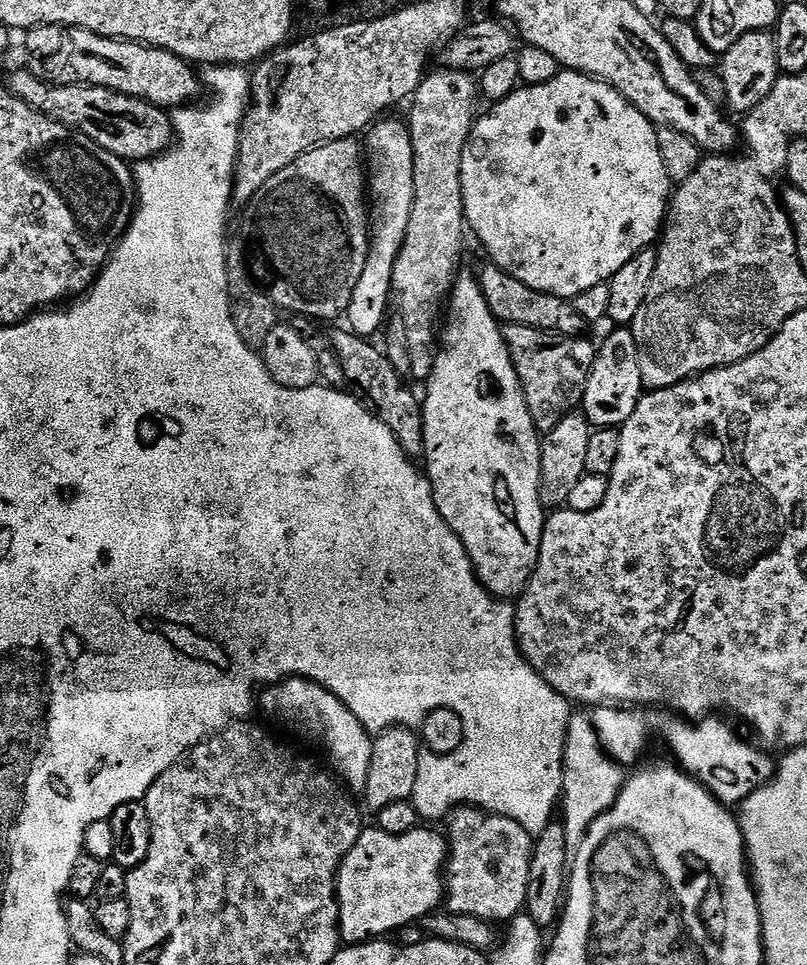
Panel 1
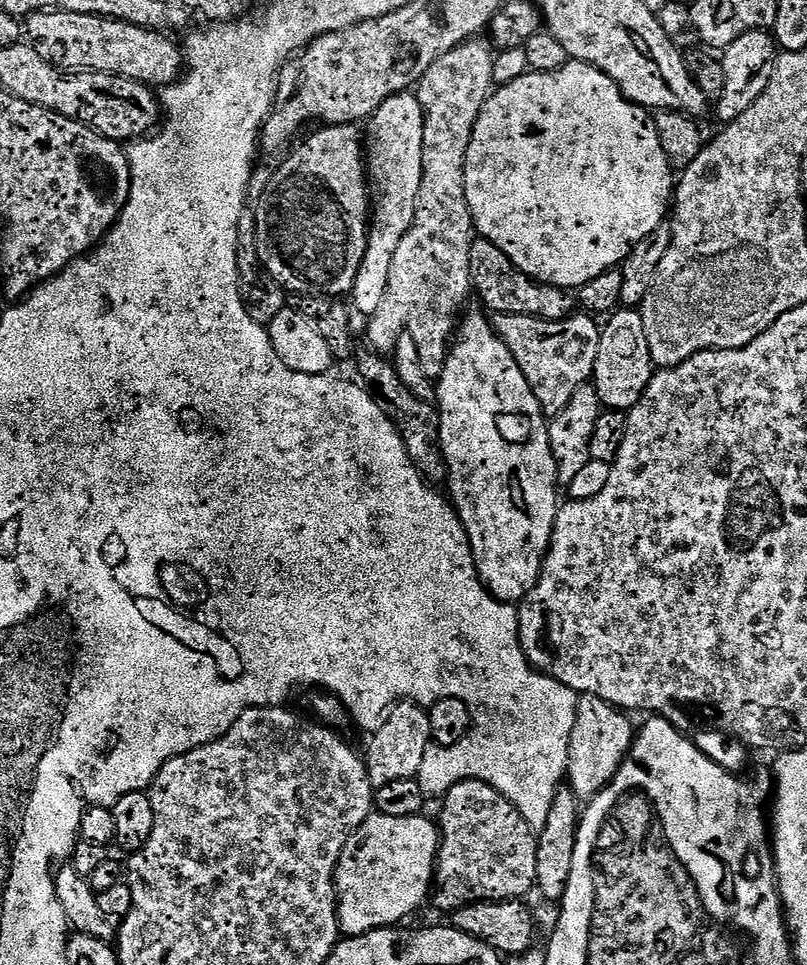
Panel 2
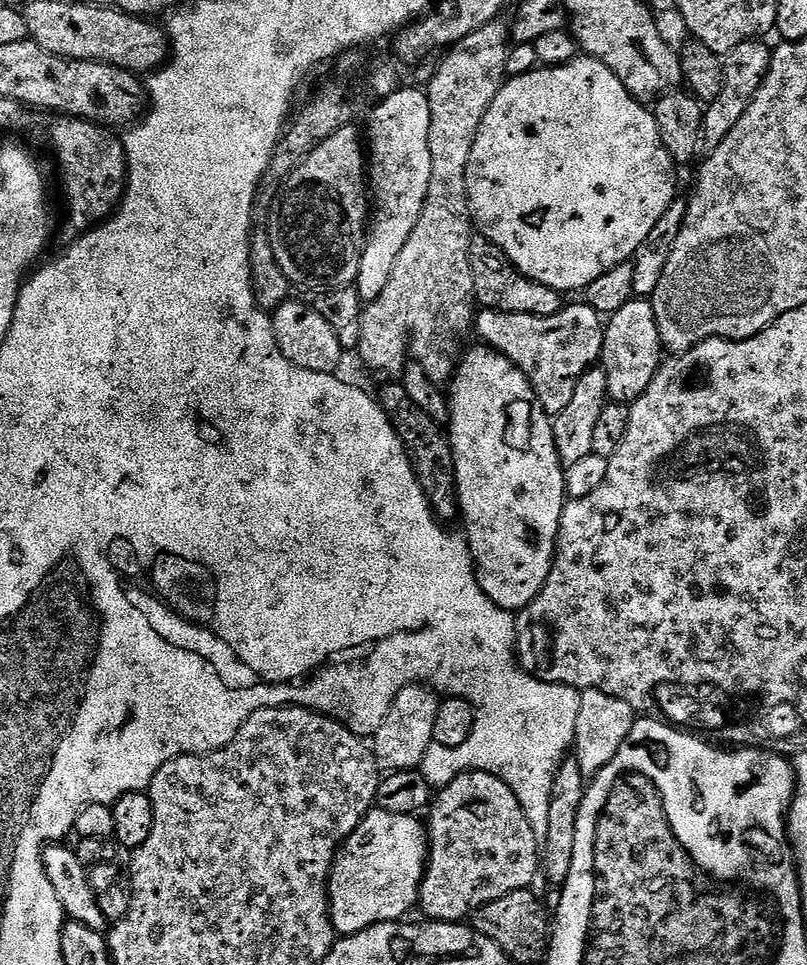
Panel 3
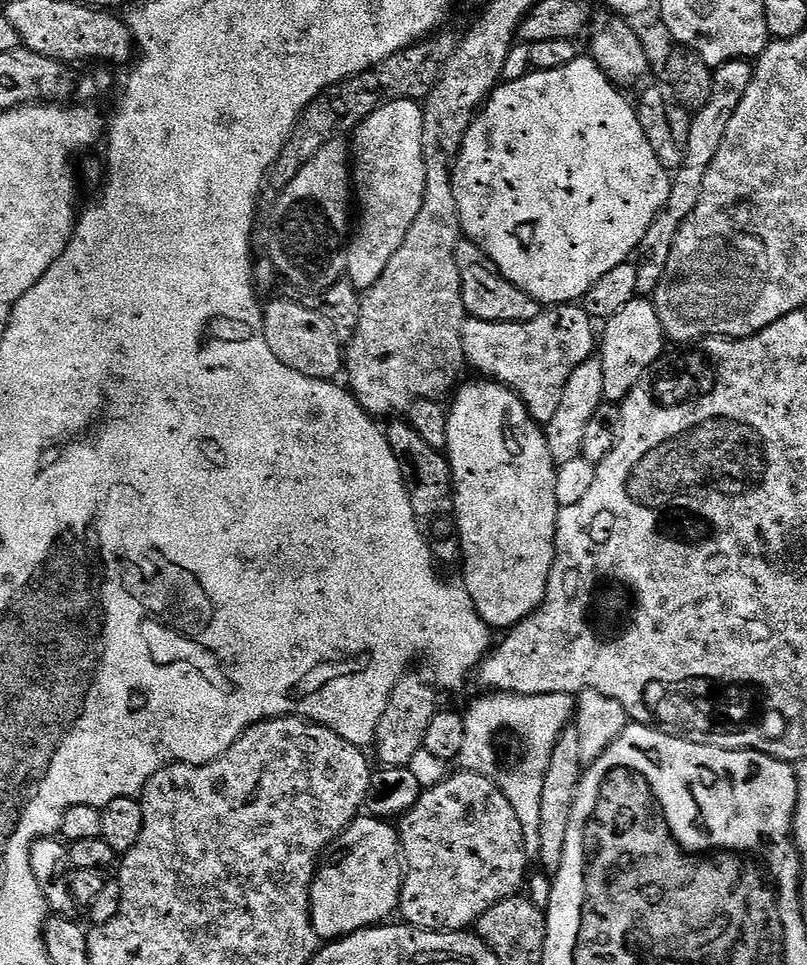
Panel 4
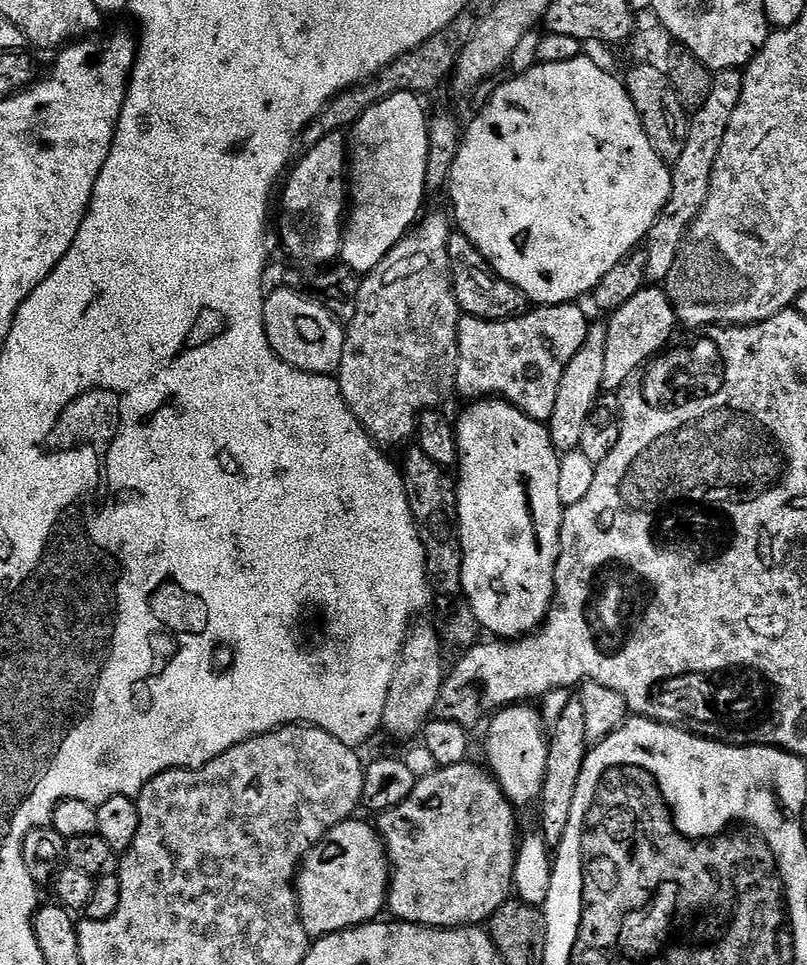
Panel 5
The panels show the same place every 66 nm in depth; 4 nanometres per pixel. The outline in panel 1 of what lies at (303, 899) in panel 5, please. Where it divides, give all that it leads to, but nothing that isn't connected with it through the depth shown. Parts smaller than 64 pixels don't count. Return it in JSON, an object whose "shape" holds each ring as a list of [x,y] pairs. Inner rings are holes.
{"shape":[[[379,826],[373,828],[365,827],[360,833],[358,842],[354,842],[354,846],[346,854],[346,858],[340,864],[340,875],[336,877],[336,897],[340,902],[340,938],[345,945],[362,944],[365,940],[373,938],[384,938],[395,928],[404,928],[407,924],[412,924],[415,920],[420,920],[432,914],[441,907],[442,901],[446,896],[446,865],[450,859],[450,844],[447,839],[444,840],[436,832],[431,832],[430,829],[424,828],[428,826],[417,826],[413,832],[402,832],[398,834],[385,832]]]}

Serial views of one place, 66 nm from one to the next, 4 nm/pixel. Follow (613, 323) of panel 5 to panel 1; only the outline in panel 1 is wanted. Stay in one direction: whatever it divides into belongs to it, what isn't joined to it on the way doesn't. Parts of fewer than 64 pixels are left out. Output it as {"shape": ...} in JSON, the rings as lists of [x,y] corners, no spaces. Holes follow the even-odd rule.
{"shape":[[[616,326],[612,330],[613,332],[604,341],[599,341],[596,349],[596,361],[594,362],[592,373],[586,382],[586,390],[584,391],[582,411],[588,417],[588,422],[592,425],[593,429],[619,429],[626,422],[626,418],[630,418],[630,414],[634,414],[634,410],[638,406],[641,396],[646,391],[644,379],[642,378],[640,347],[636,341],[635,334],[633,334],[631,327],[628,326]]]}

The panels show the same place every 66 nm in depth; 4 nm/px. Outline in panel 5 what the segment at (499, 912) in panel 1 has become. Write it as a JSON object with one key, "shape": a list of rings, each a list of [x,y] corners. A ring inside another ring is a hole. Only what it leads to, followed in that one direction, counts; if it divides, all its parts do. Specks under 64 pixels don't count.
{"shape":[[[465,762],[455,764],[449,768],[437,767],[435,772],[429,776],[421,776],[416,781],[412,796],[406,798],[398,806],[394,806],[389,812],[383,813],[379,817],[378,831],[380,839],[384,841],[388,850],[388,863],[390,865],[390,883],[388,886],[387,911],[393,912],[397,921],[406,924],[418,924],[426,928],[439,928],[447,930],[450,928],[463,928],[465,926],[480,926],[490,921],[494,913],[504,902],[509,899],[514,888],[514,877],[516,876],[516,866],[518,855],[516,856],[516,812],[511,800],[505,796],[504,791],[496,783],[495,779],[483,767]]]}

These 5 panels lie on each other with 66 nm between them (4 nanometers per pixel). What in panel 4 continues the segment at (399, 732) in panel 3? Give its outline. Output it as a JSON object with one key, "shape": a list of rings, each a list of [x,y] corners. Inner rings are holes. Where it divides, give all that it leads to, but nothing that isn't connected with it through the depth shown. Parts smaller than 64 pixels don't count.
{"shape":[[[405,674],[396,683],[386,702],[386,710],[378,722],[374,749],[376,748],[377,758],[381,760],[379,763],[385,768],[406,768],[411,765],[414,754],[423,749],[426,730],[430,730],[430,722],[434,722],[438,711],[437,689],[431,683],[428,685],[422,677],[412,675]]]}

